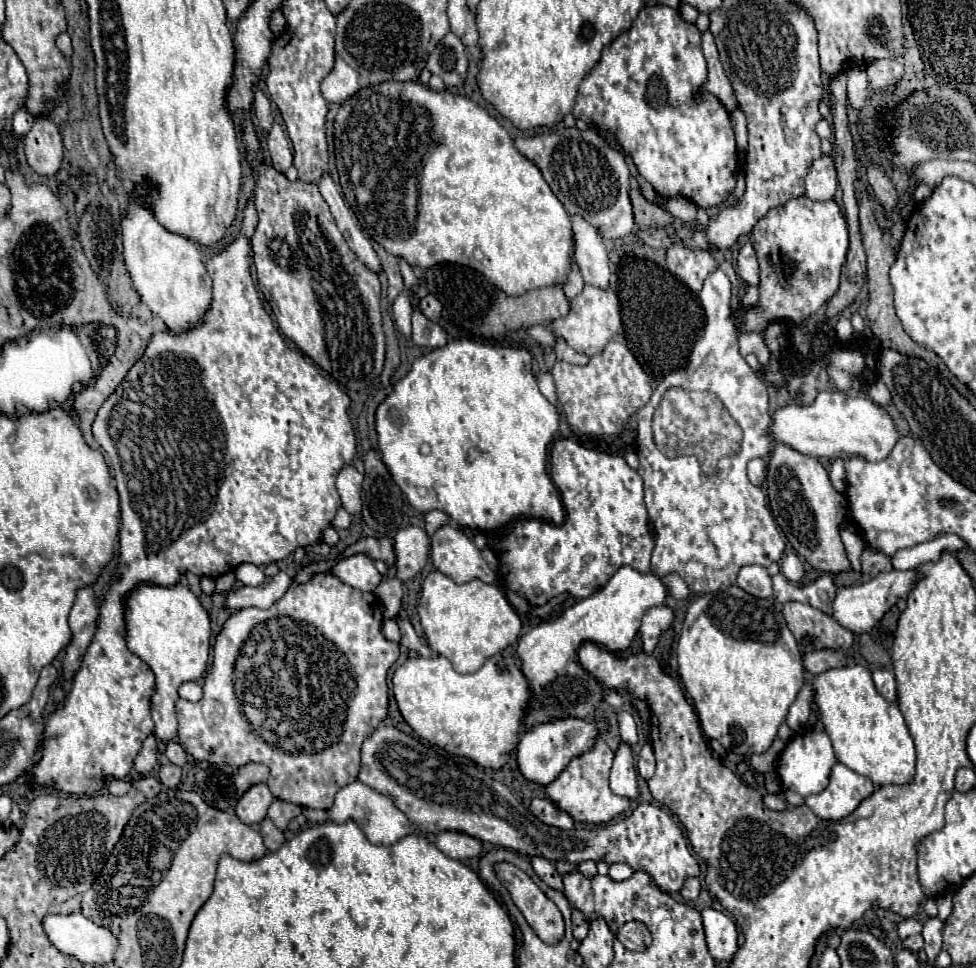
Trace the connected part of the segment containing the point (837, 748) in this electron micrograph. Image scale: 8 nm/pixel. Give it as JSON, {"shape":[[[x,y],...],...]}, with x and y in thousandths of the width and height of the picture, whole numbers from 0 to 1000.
{"shape":[[[867,688],[867,690],[852,690],[842,694],[840,698],[834,700],[834,727],[840,736],[840,742],[844,746],[846,758],[852,764],[855,779],[859,787],[867,789],[871,795],[877,800],[883,800],[893,806],[895,812],[912,812],[912,810],[932,810],[936,808],[936,798],[939,798],[939,773],[936,764],[930,756],[930,750],[926,746],[926,740],[920,731],[920,725],[910,725],[904,717],[900,717],[893,696],[885,688]]]}

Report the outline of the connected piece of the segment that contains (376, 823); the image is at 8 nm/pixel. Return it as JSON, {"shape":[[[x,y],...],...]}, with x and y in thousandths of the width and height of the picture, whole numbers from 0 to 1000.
{"shape":[[[365,806],[365,808],[361,808],[361,810],[357,810],[357,812],[352,812],[352,814],[346,816],[344,826],[342,826],[342,833],[336,837],[336,845],[340,849],[363,847],[367,851],[367,855],[371,855],[373,864],[381,872],[393,872],[393,874],[400,874],[406,868],[410,868],[412,864],[418,864],[418,862],[424,862],[426,860],[426,853],[416,845],[414,839],[410,839],[406,835],[402,822],[389,820],[383,814],[371,810],[369,806]]]}

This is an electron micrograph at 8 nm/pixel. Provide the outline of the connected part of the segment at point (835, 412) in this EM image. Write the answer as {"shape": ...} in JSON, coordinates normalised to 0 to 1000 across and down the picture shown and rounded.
{"shape":[[[840,405],[838,411],[828,419],[807,417],[795,421],[787,446],[795,459],[805,459],[826,471],[850,475],[867,475],[871,471],[906,475],[922,450],[914,432],[904,419],[895,417],[893,413],[871,409],[867,405]]]}

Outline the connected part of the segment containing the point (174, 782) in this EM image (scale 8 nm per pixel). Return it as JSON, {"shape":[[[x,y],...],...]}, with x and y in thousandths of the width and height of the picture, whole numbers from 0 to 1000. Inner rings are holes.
{"shape":[[[168,789],[164,793],[164,808],[172,814],[180,814],[184,810],[184,791],[180,789]]]}

